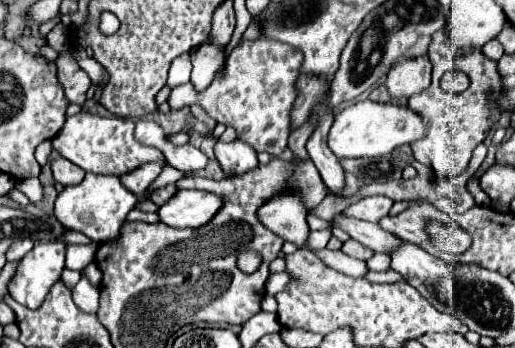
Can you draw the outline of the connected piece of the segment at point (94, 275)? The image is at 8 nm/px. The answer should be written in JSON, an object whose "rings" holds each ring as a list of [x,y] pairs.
{"rings":[[[96,262],[90,263],[81,273],[95,287],[98,287],[100,285],[103,274],[100,271],[98,265],[96,265]]]}

